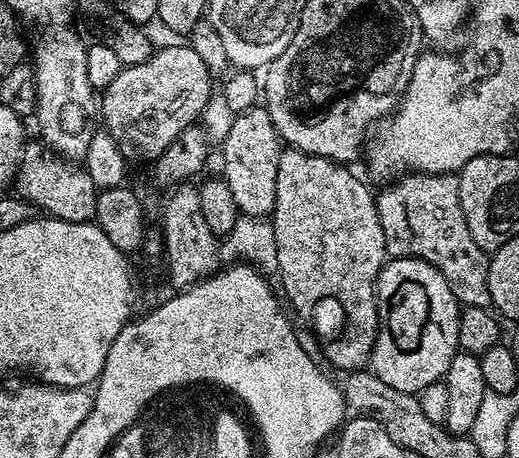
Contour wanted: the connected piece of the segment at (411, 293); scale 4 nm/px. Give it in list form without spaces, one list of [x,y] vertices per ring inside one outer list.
[[[392,258],[385,261],[379,276],[376,277],[378,328],[370,359],[372,373],[378,376],[378,380],[390,384],[390,388],[398,388],[398,392],[415,395],[419,395],[426,388],[426,384],[441,381],[450,368],[450,360],[454,360],[460,350],[458,320],[461,309],[442,272],[435,270],[429,262],[420,258]]]

